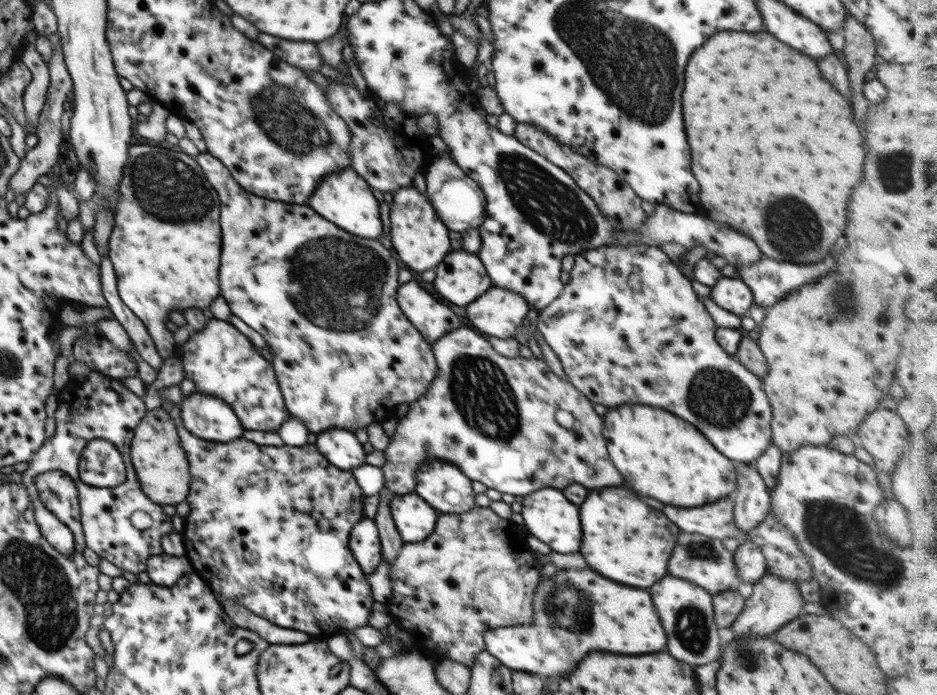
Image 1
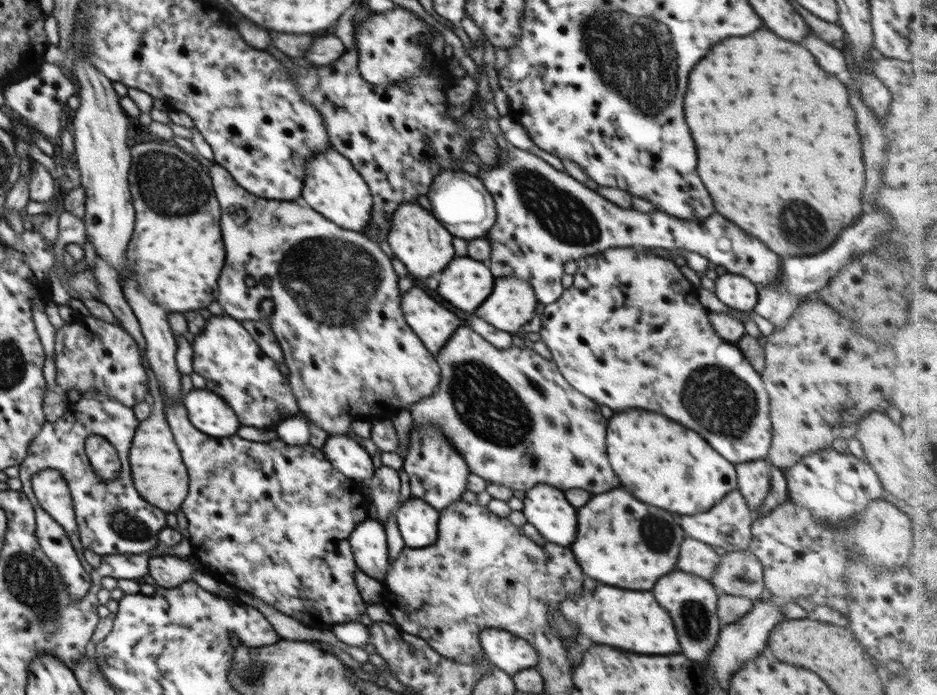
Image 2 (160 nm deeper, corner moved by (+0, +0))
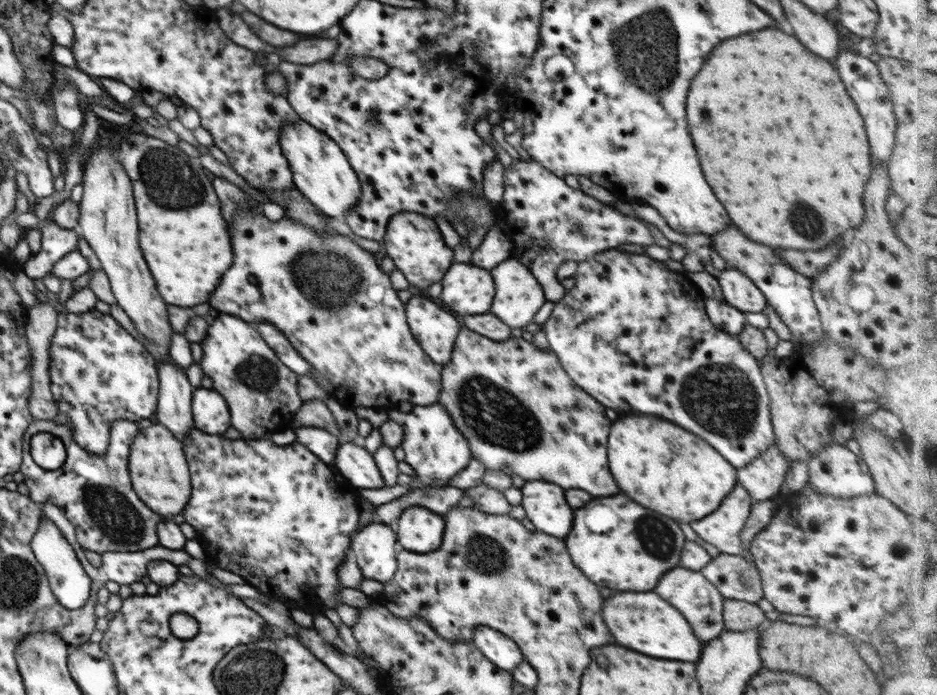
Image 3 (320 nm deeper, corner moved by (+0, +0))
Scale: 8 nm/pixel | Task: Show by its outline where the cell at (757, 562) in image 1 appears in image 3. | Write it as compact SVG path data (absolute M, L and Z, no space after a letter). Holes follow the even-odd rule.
M720 553L701 570L725 599L757 603L763 598L759 570L742 555Z

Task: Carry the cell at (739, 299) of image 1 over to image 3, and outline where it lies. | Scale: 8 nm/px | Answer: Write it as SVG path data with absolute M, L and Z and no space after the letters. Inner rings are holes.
M726 268L717 278L723 299L739 311L763 312L767 300L762 291L739 270Z

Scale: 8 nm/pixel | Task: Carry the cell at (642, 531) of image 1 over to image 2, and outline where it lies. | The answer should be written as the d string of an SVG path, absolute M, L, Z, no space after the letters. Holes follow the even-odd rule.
M618 488L594 496L578 510L578 532L570 550L592 580L628 590L652 590L658 578L677 566L680 542L682 528L670 512L648 506Z

